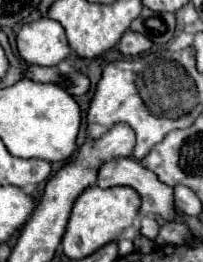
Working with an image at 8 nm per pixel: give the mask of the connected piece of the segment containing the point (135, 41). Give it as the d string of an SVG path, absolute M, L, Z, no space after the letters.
M126 31L118 41L118 49L124 55L140 55L140 53L148 51L150 47L152 47L150 39L146 39L140 33L134 33L134 31Z

